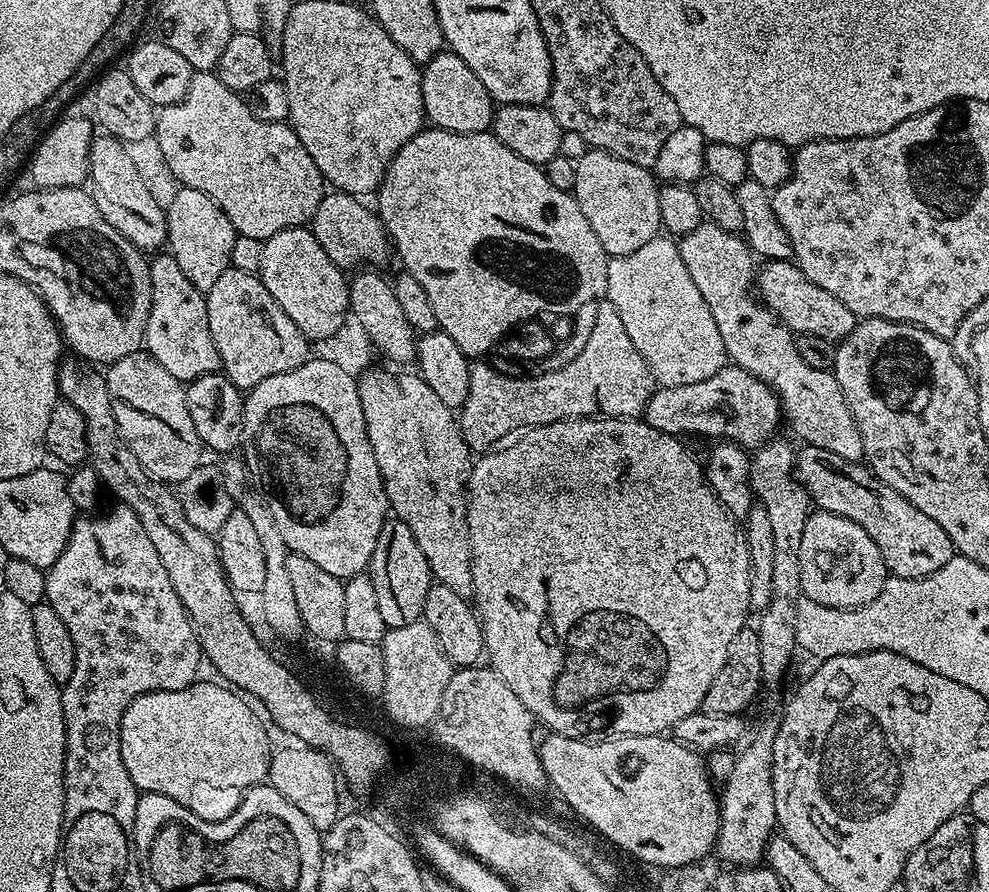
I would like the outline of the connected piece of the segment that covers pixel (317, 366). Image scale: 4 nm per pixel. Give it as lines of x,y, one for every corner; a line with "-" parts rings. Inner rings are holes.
309,358
302,366
289,372
274,374
274,378
266,378
258,382
244,397
244,443
242,453
248,463
248,472
252,475
252,484
274,518
274,526
278,526
278,534
282,534
282,542
286,542
289,553
310,558
310,562
322,566
326,574
334,574
334,578
346,581
351,576
361,575
371,565
374,546
378,542
378,534
385,520
389,519
390,509
388,495
384,489
384,479
378,470
378,462
374,458
374,450
370,446
370,438
366,434
366,418
360,401
360,385
357,377
346,374
341,367
319,358

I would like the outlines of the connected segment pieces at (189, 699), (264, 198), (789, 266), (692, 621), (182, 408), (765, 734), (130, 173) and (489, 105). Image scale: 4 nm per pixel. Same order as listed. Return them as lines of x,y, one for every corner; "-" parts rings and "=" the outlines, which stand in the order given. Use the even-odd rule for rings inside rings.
194,682
182,690
151,692
134,698
122,714
120,753
130,778
141,793
153,792
174,798
174,802
186,806
186,810
203,820
225,820
234,814
249,788
267,781
274,749
267,740
265,721
256,717
253,705
243,695
220,682
200,683
=
215,71
196,72
190,82
190,90
178,102
173,104
165,104
159,109
156,118
156,135
154,144
160,147
160,156
164,159
164,164
180,179
179,183
185,188
193,188
194,190
202,190
202,194
206,194
216,203
226,214
226,218
230,218
230,222
234,226
237,234
246,238
258,238
259,240
269,240
274,234
278,234
287,228
298,228
307,225
311,221
312,216
318,210
318,202
323,198
326,191
326,181
321,176
318,166
314,166
314,158
310,158
310,154
306,154
306,146
302,146
302,142
298,138
298,134
287,123
281,122
271,124
265,120
259,120
252,114
248,108
247,99
241,93
230,90
226,86
222,86
222,82
216,76
=
769,260
763,267
764,269
761,272
759,269
758,275
755,277
755,287
758,289
763,303
767,304
772,309
773,314
787,328
791,328
793,333
818,334
818,338
839,342
845,340
855,330
858,323
857,316
849,308
842,306
842,302
838,302
838,298
834,298
834,294
830,294
830,290
822,290
822,286
810,282
810,278
806,278
806,274
801,268
796,267
792,260
=
573,418
559,420
549,424
539,424
537,428
521,431
511,442
489,450
473,463
468,473
468,537
470,538
470,558
472,559
472,590
474,593
474,608
479,615
481,630
484,634
484,652
487,663
518,694
518,702
530,710
530,714
537,721
540,720
557,736
569,736
575,740
606,740
618,736
659,736
675,729
682,718
697,715
701,711
706,690
710,690
714,678
718,678
718,670
726,666
726,650
730,650
730,642
734,634
746,626
744,620
750,616
748,603
750,602
750,550
744,537
741,525
733,520
732,515
724,509
722,502
712,493
704,475
701,461
696,461
686,449
680,445
677,437
668,432
654,430
654,426
644,423
640,418
=
144,350
107,365
106,375
114,418
118,418
118,430
130,450
153,480
179,485
202,463
202,445
194,422
190,422
185,385
=
768,720
756,732
756,737
741,750
727,769
720,801
720,829
715,851
732,866
756,866
765,859
768,844
777,831
774,810
774,742
780,720
=
107,134
97,135
93,139
88,159
92,201
96,203
98,210
102,210
102,218
106,218
106,222
110,222
110,226
114,226
114,230
118,230
118,234
125,236
135,248
163,249
168,238
165,205
156,201
156,196
152,193
151,186
144,181
135,158
127,151
131,152
121,141
=
441,50
420,73
424,115
429,125
447,132
486,132
492,126
494,101
491,94
478,82
478,74
451,50

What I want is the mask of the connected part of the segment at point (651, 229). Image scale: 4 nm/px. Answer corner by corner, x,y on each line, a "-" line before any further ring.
588,150
585,153
581,160
575,161
574,195
582,214
586,214
586,222
590,222
594,234
598,234
602,250
606,250
609,257
642,250
646,242
657,239
662,228
658,210
660,188
655,175
649,169
609,152

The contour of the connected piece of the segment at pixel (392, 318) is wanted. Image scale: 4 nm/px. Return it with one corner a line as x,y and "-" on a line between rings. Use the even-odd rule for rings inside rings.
360,270
348,280
350,316
369,335
371,347
396,364
411,365
416,358
418,334
406,322
398,298
394,298
389,277
379,276
376,270

